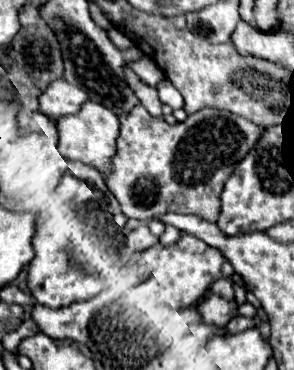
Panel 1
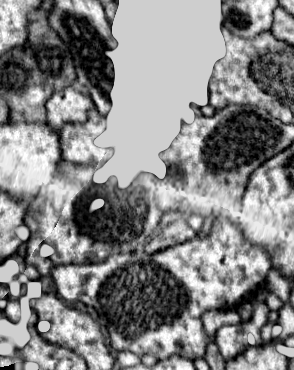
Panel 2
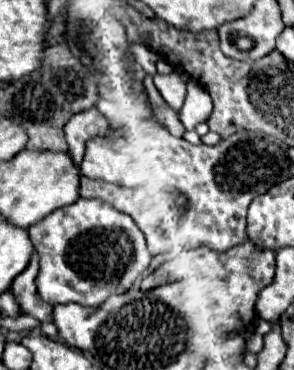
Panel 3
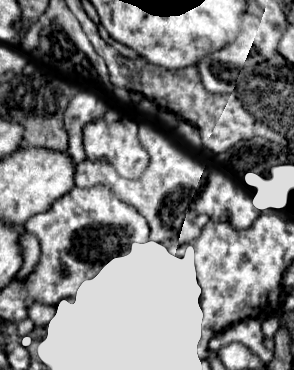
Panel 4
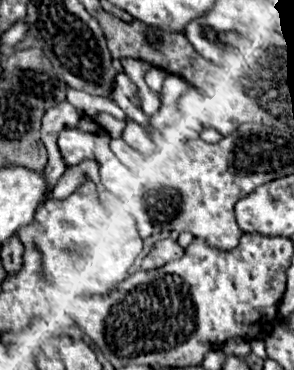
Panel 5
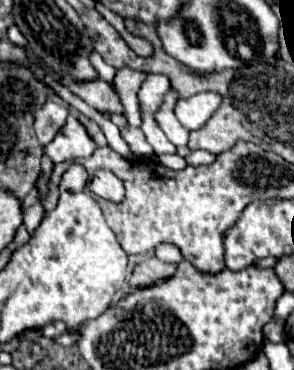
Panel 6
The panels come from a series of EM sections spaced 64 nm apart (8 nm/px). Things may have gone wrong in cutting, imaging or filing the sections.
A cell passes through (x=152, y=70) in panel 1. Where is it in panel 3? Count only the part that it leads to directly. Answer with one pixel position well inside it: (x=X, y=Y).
(x=173, y=90)

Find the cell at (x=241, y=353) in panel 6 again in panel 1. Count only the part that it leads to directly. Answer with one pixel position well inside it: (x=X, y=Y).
(x=145, y=337)

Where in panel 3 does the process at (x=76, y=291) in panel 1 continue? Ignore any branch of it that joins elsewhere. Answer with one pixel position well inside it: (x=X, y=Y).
(x=89, y=252)

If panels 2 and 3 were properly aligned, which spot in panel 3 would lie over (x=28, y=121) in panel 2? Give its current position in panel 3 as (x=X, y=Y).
(x=54, y=144)

